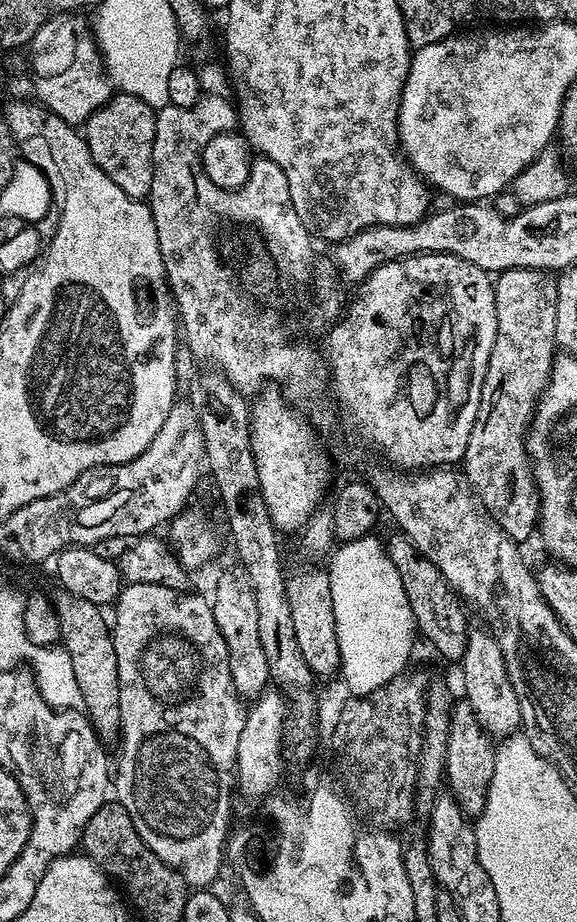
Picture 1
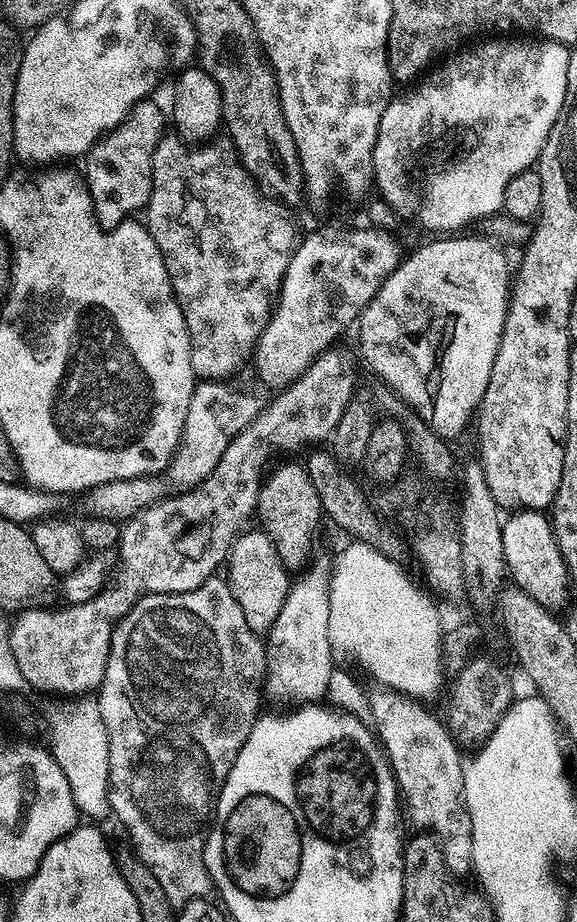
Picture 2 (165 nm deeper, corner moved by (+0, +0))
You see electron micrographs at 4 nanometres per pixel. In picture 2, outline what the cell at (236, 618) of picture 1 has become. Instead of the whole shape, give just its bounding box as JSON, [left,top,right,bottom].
[226,530,290,634]

